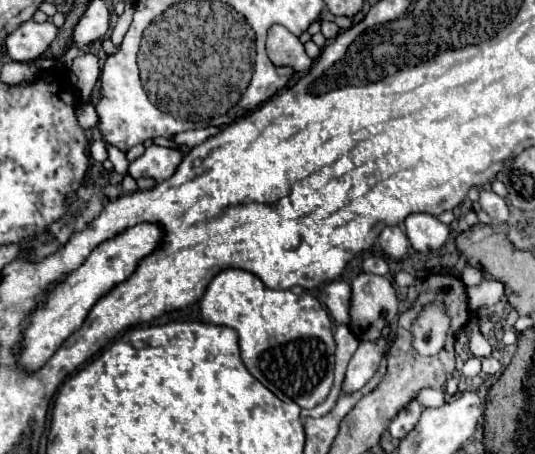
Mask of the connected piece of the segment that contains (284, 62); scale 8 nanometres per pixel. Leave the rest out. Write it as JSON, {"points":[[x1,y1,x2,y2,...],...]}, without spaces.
{"points":[[272,25,268,29,266,53,276,67,292,67,296,73,308,71,312,65,300,39,288,33,288,29,284,29,282,25]]}

